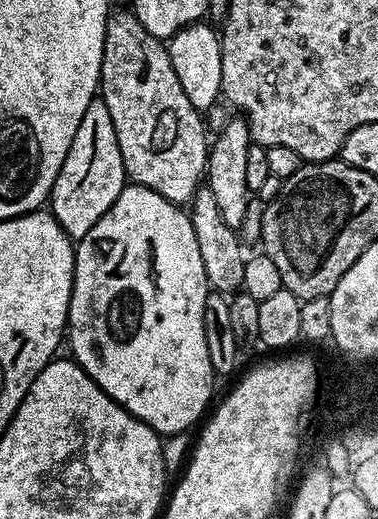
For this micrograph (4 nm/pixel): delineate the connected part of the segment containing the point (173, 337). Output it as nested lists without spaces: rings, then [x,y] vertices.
[[[126,185],[111,205],[111,209],[107,209],[107,213],[103,213],[103,217],[99,217],[99,221],[95,221],[95,225],[91,225],[91,233],[84,235],[75,247],[73,292],[69,302],[67,324],[67,338],[71,343],[73,359],[105,390],[110,399],[114,399],[119,406],[124,407],[139,422],[147,424],[158,435],[168,437],[188,432],[188,427],[195,426],[194,428],[196,428],[202,422],[203,416],[210,410],[211,404],[214,402],[215,372],[205,340],[205,308],[210,299],[211,288],[203,273],[203,257],[199,257],[199,245],[195,242],[195,229],[191,225],[188,214],[178,204],[149,188]]]

